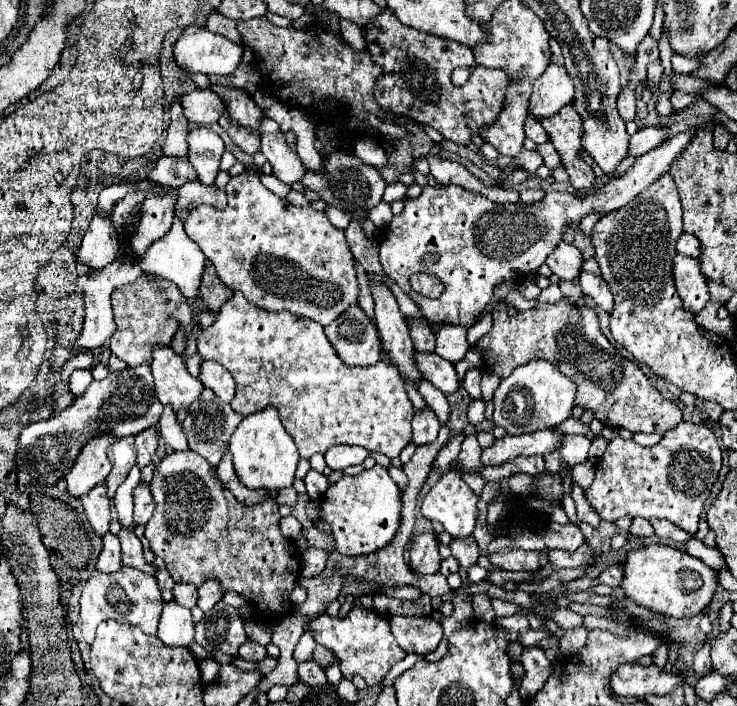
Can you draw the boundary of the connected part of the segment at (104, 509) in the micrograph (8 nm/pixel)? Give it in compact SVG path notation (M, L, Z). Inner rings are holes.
M99 484L97 488L89 490L85 496L81 496L81 504L85 508L85 516L95 530L97 536L105 536L109 532L109 496L107 486Z

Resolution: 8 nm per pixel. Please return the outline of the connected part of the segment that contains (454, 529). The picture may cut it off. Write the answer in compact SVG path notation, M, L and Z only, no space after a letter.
M449 470L425 496L421 514L441 522L453 538L469 536L475 528L477 496L467 488L457 470Z

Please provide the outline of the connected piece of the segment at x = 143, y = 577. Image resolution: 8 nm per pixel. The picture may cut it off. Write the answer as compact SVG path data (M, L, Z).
M121 568L113 576L103 576L99 572L93 572L91 578L87 580L83 594L81 594L81 624L83 624L83 636L87 644L93 644L95 640L95 628L103 620L117 620L123 624L133 624L139 626L145 634L155 636L157 634L157 624L161 616L161 608L165 602L173 602L173 592L165 590L161 598L161 590L157 588L155 576L143 574L135 568Z

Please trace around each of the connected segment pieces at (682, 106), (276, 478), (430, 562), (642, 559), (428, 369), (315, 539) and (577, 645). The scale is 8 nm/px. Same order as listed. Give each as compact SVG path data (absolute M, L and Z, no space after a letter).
M673 90L671 92L671 104L673 104L673 114L679 114L683 110L687 110L693 102L699 100L699 94L689 94L689 92L681 92L681 90Z
M265 408L243 418L237 426L237 432L233 434L233 440L229 442L229 452L233 454L233 466L241 484L251 490L279 490L291 486L295 480L299 452L293 438L283 428L279 412L275 408Z
M421 534L413 536L411 552L409 552L409 566L415 574L437 574L441 556L437 550L439 542L435 534Z
M651 544L639 550L631 550L627 554L623 590L639 606L653 610L655 614L673 618L693 618L707 608L715 594L715 588L717 572L683 550L663 544Z
M417 352L417 366L421 372L425 372L425 378L439 388L443 394L457 392L459 388L459 376L455 372L455 366L447 360L443 360L437 354L419 354Z
M315 526L303 528L301 534L303 534L303 538L307 540L309 546L315 546L315 548L331 548L333 550L333 536L327 536L319 528L315 528Z
M575 628L575 630L565 630L563 638L559 640L561 646L561 654L563 656L575 656L587 642L587 628Z

